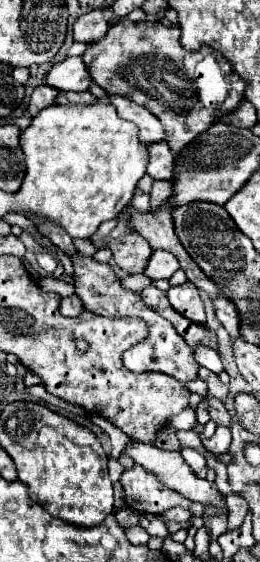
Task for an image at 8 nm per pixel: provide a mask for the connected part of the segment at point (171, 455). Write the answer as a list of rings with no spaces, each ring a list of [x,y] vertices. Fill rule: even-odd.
[[[132,439],[130,445],[126,445],[124,453],[126,453],[128,457],[132,457],[134,463],[138,463],[138,465],[142,465],[146,471],[154,473],[164,485],[168,485],[170,489],[178,491],[178,493],[184,495],[186,499],[190,499],[190,501],[194,501],[194,503],[200,503],[200,505],[204,505],[204,507],[216,507],[218,511],[226,509],[224,495],[216,489],[216,485],[214,485],[212,481],[208,481],[208,479],[198,477],[198,475],[190,469],[190,465],[182,459],[182,455],[180,455],[178,451],[158,449],[158,447],[154,447],[154,445],[146,445],[146,443],[140,443],[140,441]]]

